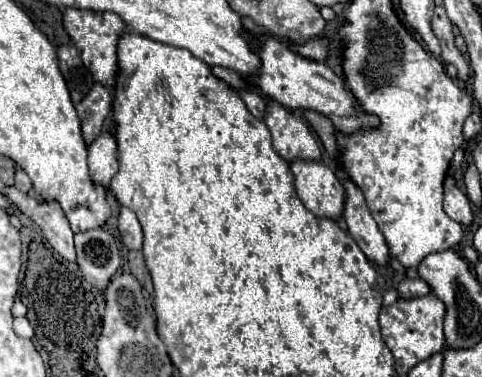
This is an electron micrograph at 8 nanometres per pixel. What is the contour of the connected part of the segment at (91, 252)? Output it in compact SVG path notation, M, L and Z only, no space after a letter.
M103 228L79 232L75 234L75 248L83 278L97 290L105 292L113 274L121 266L121 254L115 238Z

